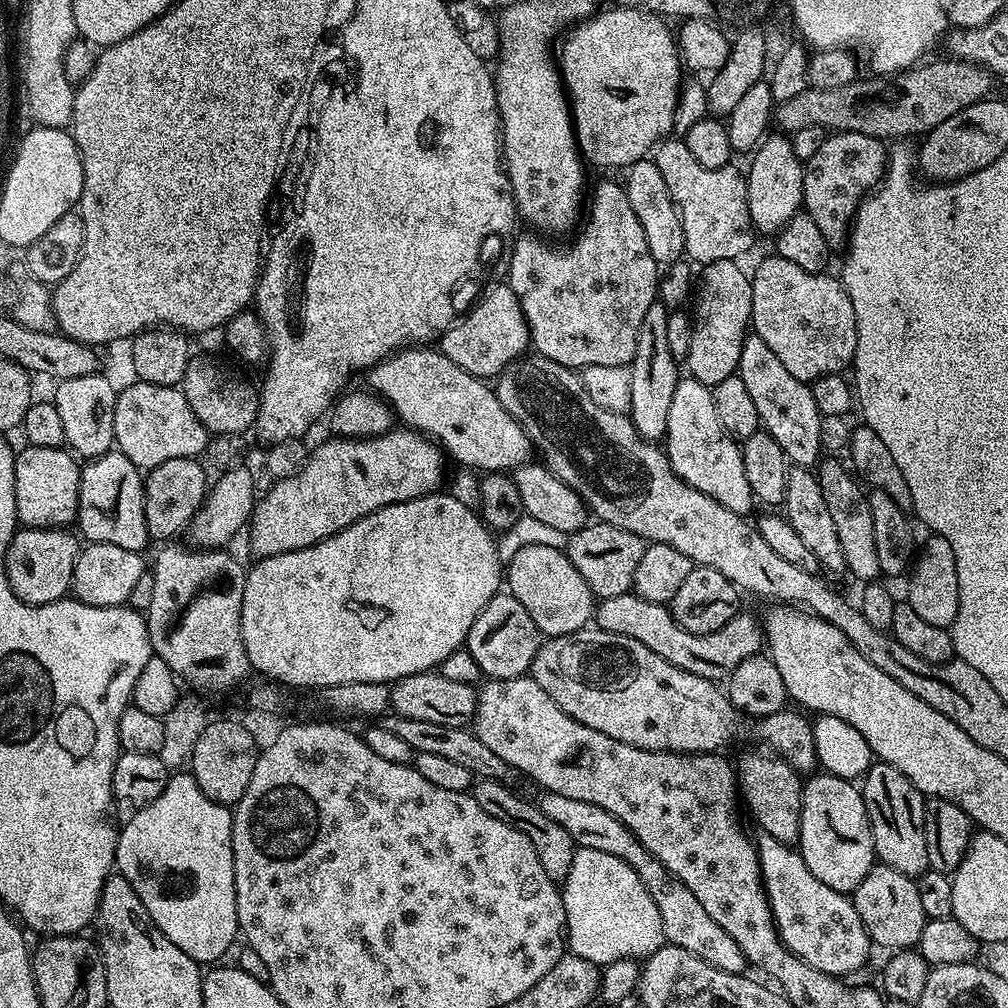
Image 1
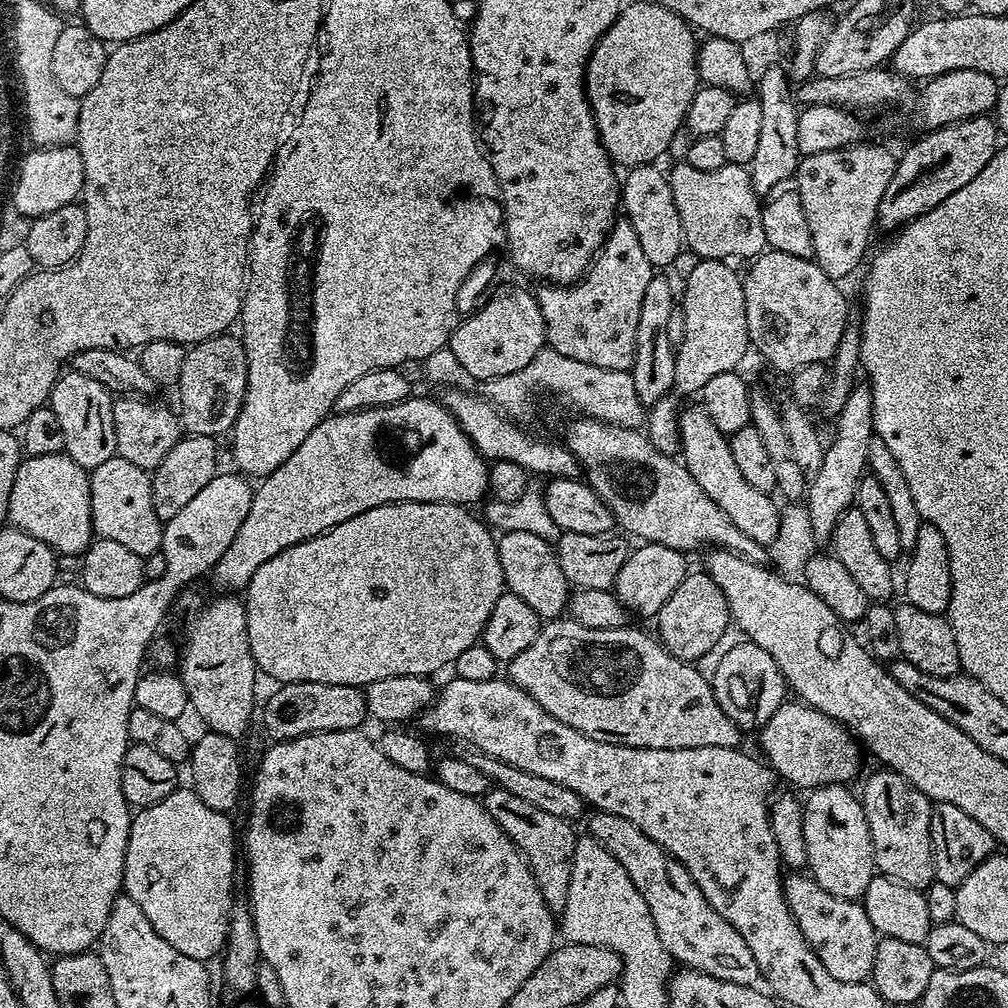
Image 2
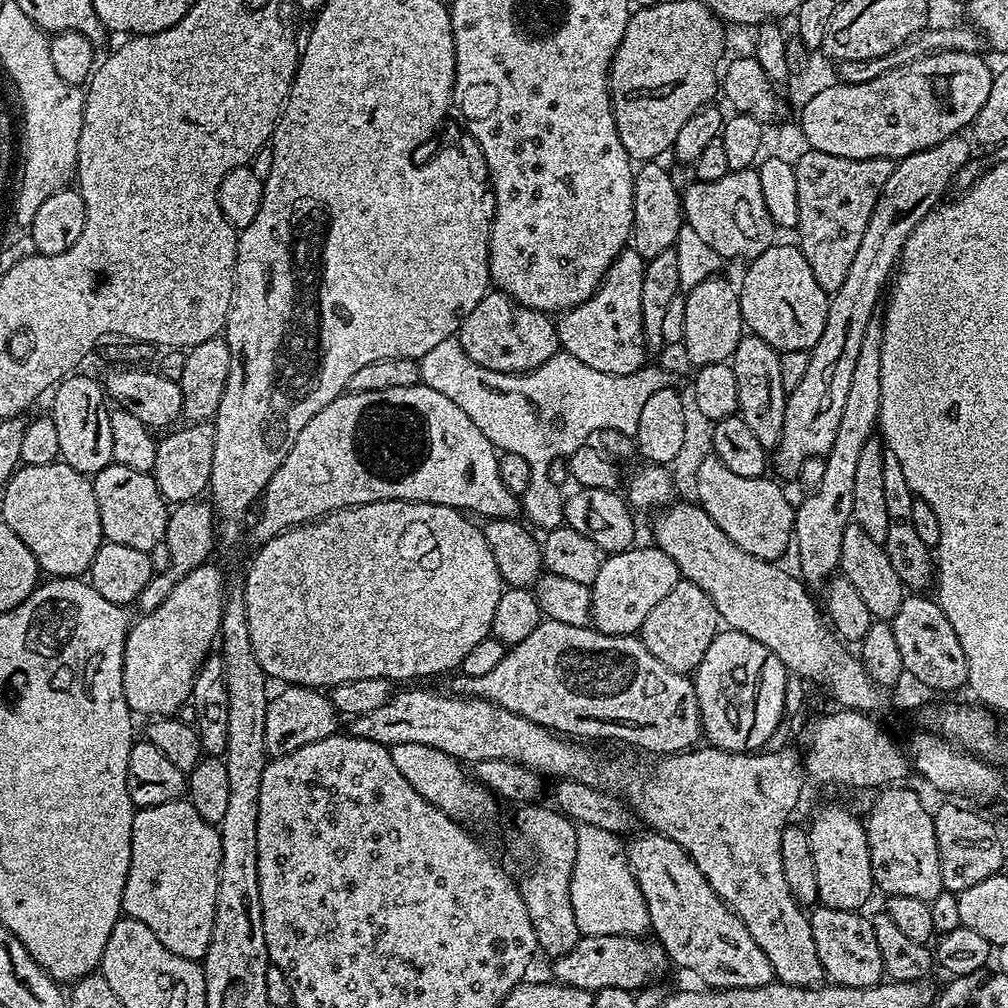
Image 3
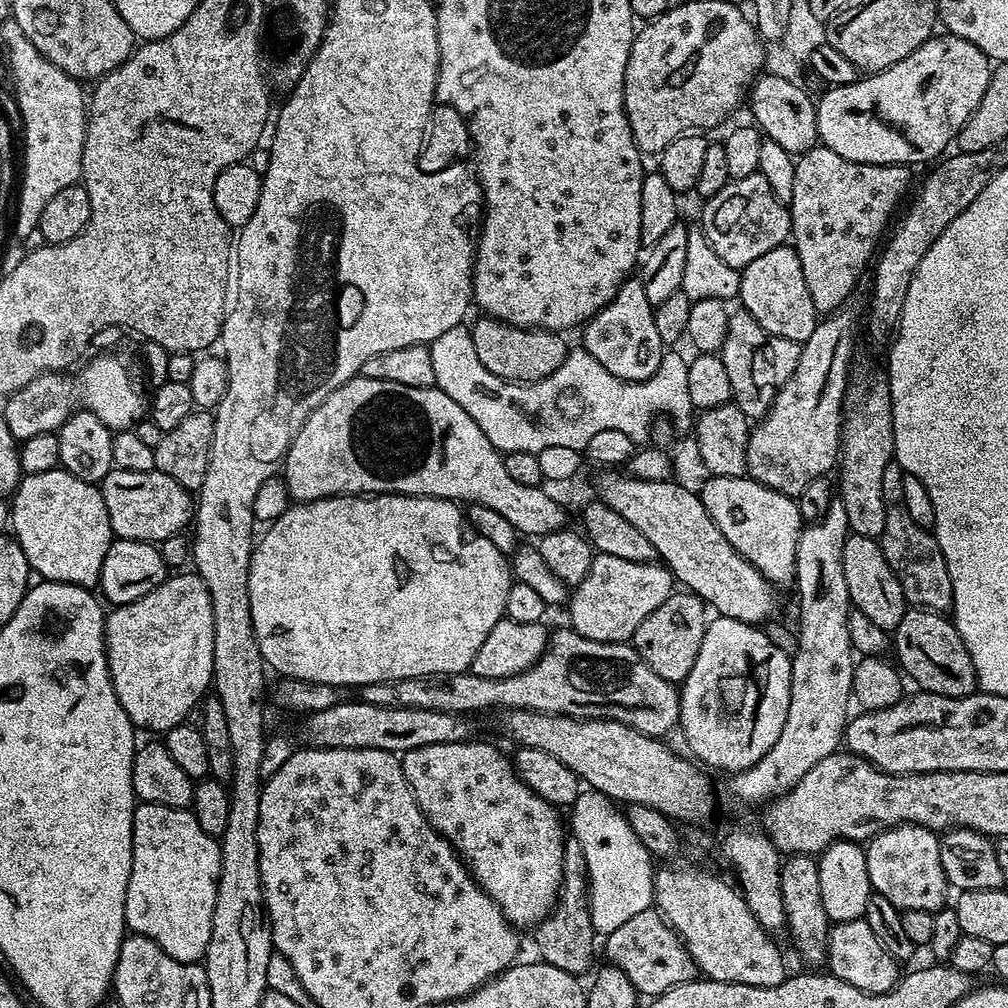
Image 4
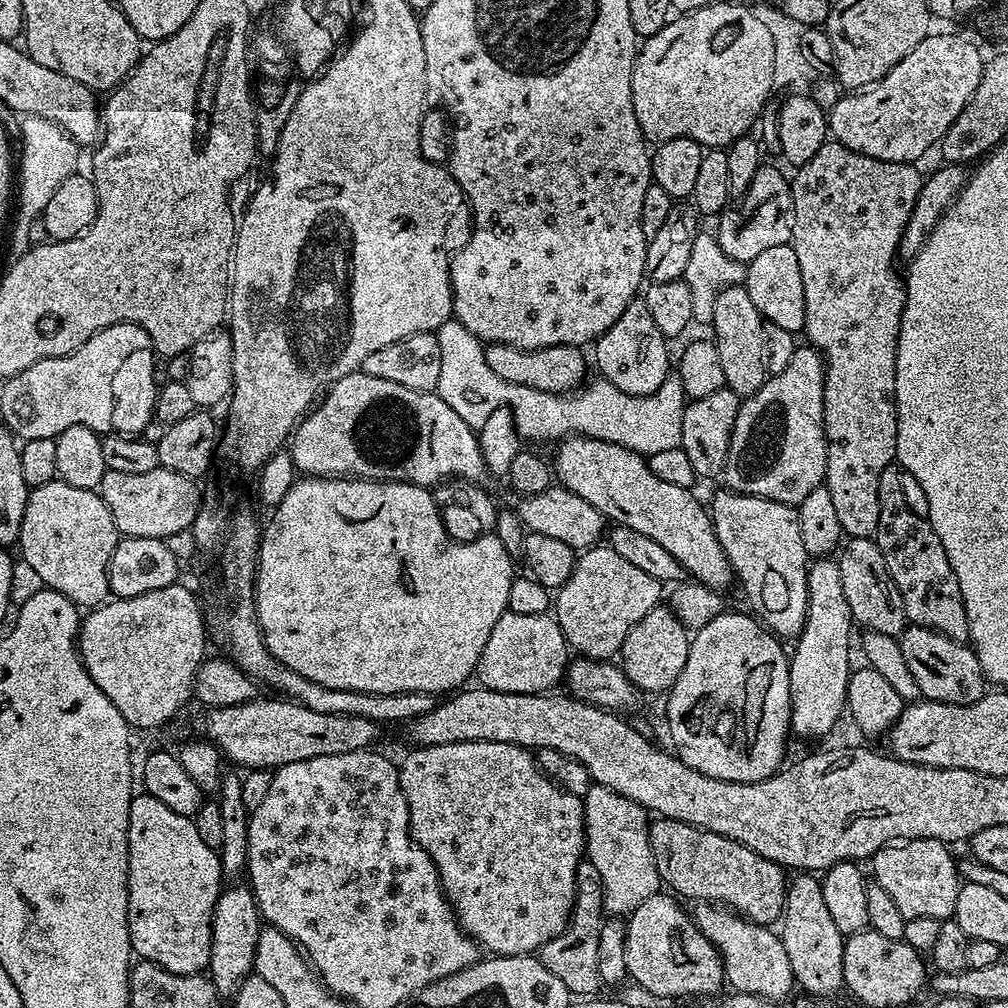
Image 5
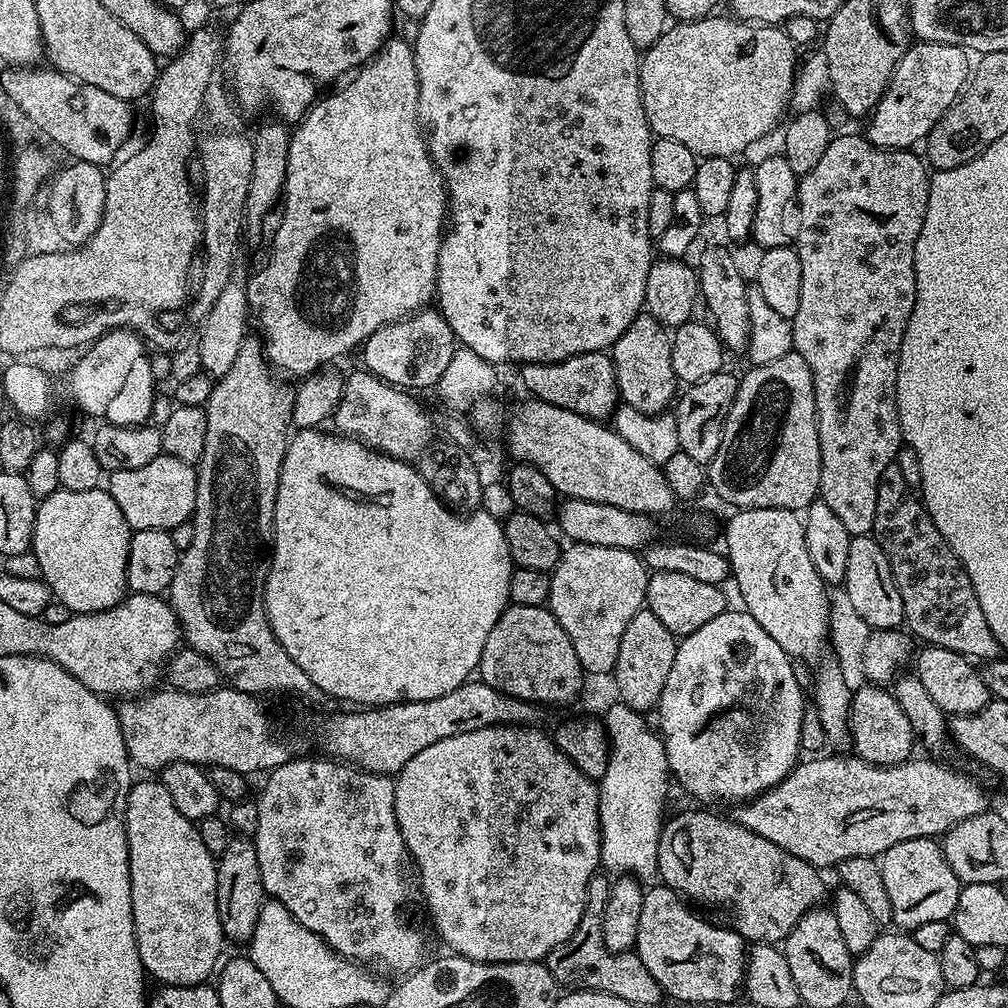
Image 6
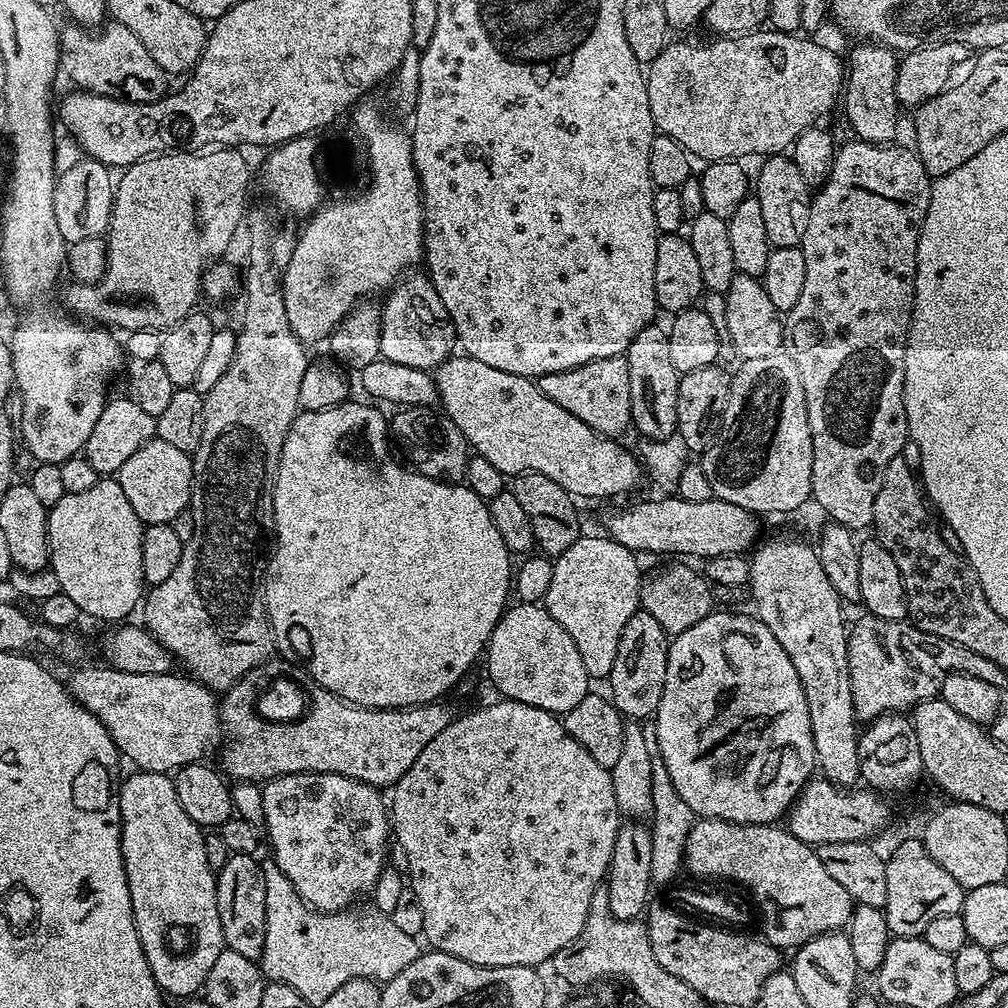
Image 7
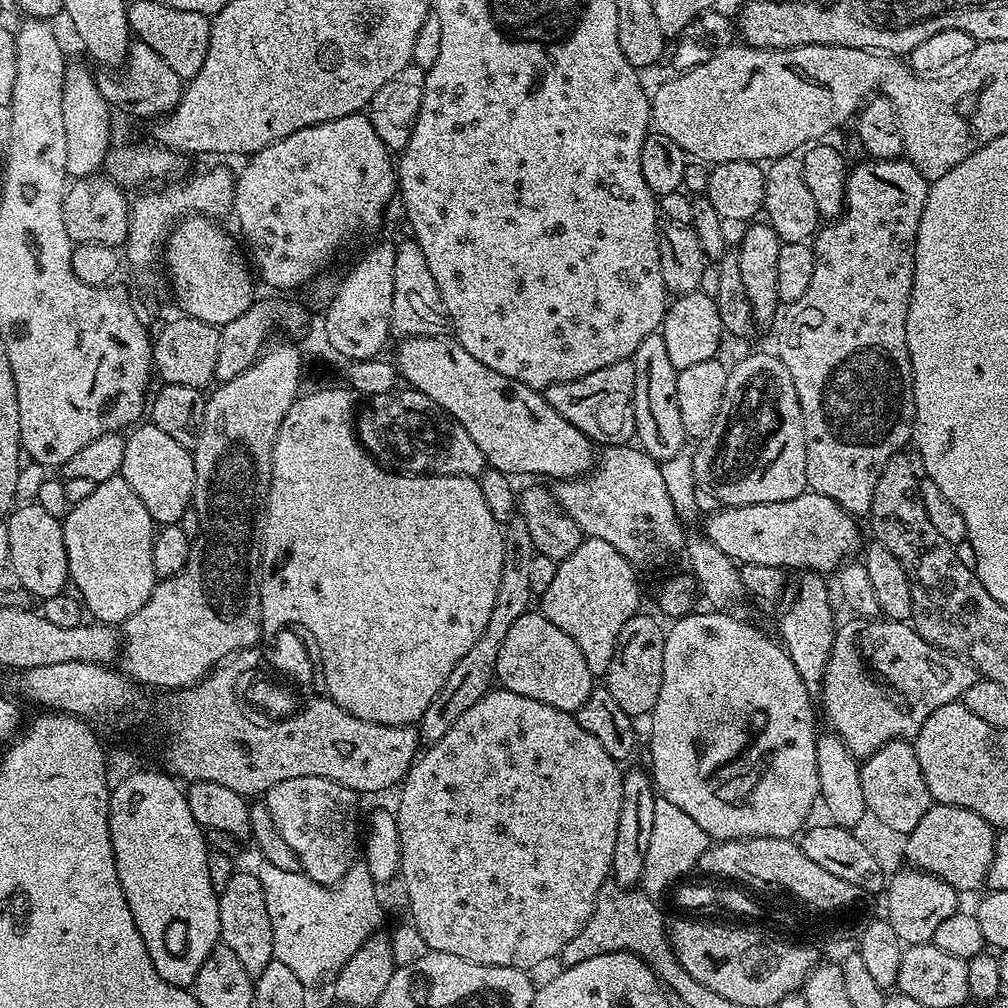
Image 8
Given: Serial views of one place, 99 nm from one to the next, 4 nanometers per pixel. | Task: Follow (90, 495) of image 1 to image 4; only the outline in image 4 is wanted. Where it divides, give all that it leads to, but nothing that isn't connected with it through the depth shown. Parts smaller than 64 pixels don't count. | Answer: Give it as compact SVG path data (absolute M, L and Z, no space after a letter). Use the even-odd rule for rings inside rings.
M113 467L98 485L106 502L113 537L122 540L161 542L176 533L183 533L194 516L194 496L174 478L158 471L139 472Z

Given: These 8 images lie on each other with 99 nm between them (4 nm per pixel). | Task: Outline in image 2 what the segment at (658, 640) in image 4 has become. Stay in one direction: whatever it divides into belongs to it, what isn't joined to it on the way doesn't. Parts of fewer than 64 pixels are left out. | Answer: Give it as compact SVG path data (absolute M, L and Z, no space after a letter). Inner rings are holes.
M689 571L688 577L680 583L678 590L674 590L670 598L666 598L666 606L662 606L662 610L656 613L654 623L660 643L671 656L689 662L700 662L707 652L715 650L716 643L724 636L724 631L730 628L726 594L718 590L718 582L714 582L714 578L710 578L707 571Z

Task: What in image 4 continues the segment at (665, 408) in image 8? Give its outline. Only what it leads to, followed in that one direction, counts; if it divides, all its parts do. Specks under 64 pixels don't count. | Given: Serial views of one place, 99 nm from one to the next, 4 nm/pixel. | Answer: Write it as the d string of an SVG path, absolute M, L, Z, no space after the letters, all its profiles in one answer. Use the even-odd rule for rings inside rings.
M633 274L622 282L611 302L583 325L582 346L594 354L595 360L602 362L610 374L623 380L642 382L656 373L666 351L662 338L658 338L658 326L654 326L655 317L656 309L650 298L646 298L646 286L642 286L639 275Z

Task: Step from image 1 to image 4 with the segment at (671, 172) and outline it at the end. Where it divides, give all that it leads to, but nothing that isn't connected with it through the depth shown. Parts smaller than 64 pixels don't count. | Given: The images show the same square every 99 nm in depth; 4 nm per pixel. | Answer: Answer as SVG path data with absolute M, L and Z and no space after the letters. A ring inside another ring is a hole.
M755 172L741 180L732 180L718 194L703 201L698 224L704 229L710 246L723 262L739 270L754 258L762 258L766 250L781 247L792 234L792 213L789 205L779 200L762 173Z

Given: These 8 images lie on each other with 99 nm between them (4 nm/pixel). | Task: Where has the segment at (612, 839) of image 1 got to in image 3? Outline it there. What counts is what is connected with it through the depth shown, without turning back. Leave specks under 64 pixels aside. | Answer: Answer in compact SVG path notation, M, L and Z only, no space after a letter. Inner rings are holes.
M644 830L633 835L626 847L628 865L648 907L651 931L656 931L655 939L675 967L677 964L693 972L712 990L757 988L773 983L770 958L762 954L762 946L750 938L750 930L746 930L742 918L738 918L738 914L731 912L726 902L714 894L702 870L698 870L692 857L684 853L678 842L661 836L659 832Z

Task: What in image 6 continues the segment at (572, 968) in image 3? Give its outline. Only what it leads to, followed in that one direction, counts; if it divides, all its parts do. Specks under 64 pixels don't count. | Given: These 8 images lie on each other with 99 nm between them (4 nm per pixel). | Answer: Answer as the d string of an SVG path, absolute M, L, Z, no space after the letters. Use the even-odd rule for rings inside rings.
M656 882L651 887L644 894L634 951L642 958L642 966L654 974L661 993L684 1004L734 1003L736 988L738 992L744 983L746 941L731 927L719 928L695 916L680 893L667 884Z

